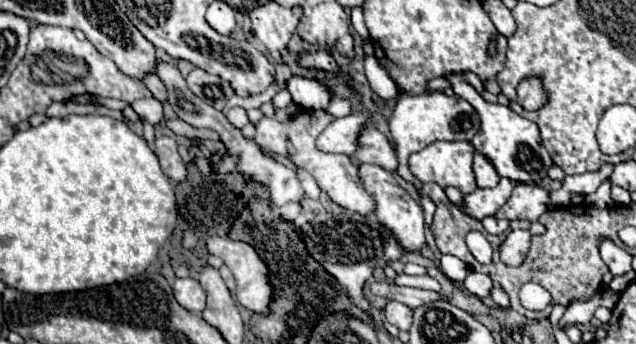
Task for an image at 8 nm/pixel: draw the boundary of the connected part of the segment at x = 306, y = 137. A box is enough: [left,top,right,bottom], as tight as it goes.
[255,111,375,215]

